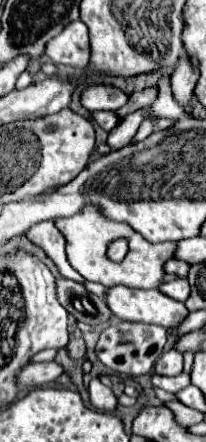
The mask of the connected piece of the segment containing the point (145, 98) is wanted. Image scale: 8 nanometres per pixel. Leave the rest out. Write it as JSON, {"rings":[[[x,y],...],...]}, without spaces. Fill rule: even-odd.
{"rings":[[[148,87],[140,91],[134,91],[129,96],[129,101],[121,109],[115,111],[117,116],[122,119],[126,115],[142,108],[149,108],[158,96],[156,87]]]}

